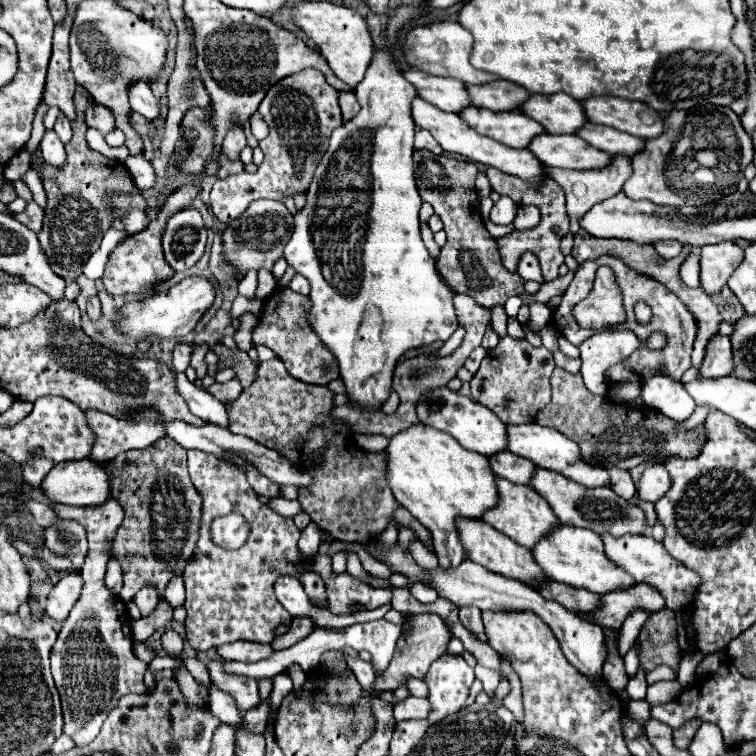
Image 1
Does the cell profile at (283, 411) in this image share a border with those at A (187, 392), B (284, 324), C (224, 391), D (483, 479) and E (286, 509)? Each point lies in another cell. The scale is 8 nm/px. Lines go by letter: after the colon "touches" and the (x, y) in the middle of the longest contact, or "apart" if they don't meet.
A: touches (227, 416)
B: touches (295, 377)
C: touches (237, 396)
D: touches (401, 504)
E: touches (299, 503)

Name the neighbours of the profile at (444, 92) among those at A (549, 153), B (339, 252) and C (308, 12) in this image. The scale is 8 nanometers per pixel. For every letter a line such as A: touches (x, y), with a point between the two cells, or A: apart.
A: apart
B: touches (408, 82)
C: apart

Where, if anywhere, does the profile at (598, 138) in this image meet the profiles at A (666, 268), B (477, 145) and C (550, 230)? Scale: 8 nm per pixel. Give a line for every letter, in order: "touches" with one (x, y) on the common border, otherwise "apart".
A: apart
B: apart
C: apart

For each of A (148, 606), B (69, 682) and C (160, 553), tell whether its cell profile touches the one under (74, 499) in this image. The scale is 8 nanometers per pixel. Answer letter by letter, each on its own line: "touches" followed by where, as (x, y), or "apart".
A: apart
B: touches (82, 505)
C: touches (108, 480)

